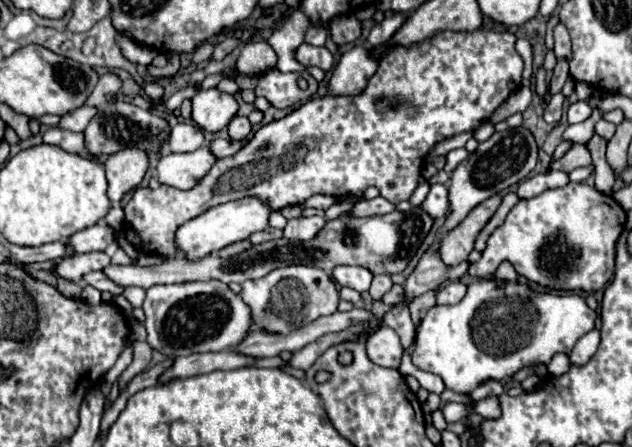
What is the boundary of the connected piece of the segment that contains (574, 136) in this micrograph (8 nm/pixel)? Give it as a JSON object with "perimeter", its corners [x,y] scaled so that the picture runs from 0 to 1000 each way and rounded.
{"perimeter":[[[940,239],[940,253],[937,262],[930,262],[927,271],[921,275],[911,275],[911,280],[899,280],[896,293],[889,298],[889,315],[902,315],[902,320],[930,320],[940,302],[940,275],[953,262],[949,244]]]}

